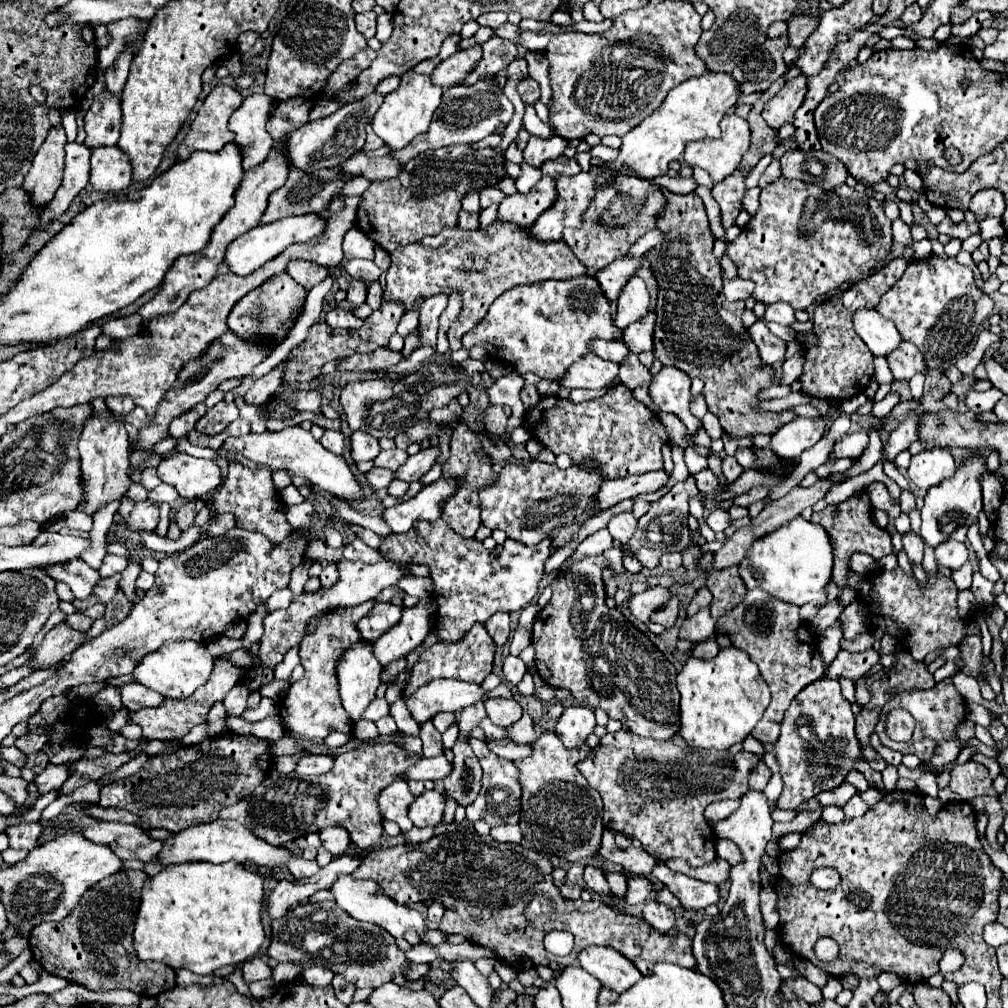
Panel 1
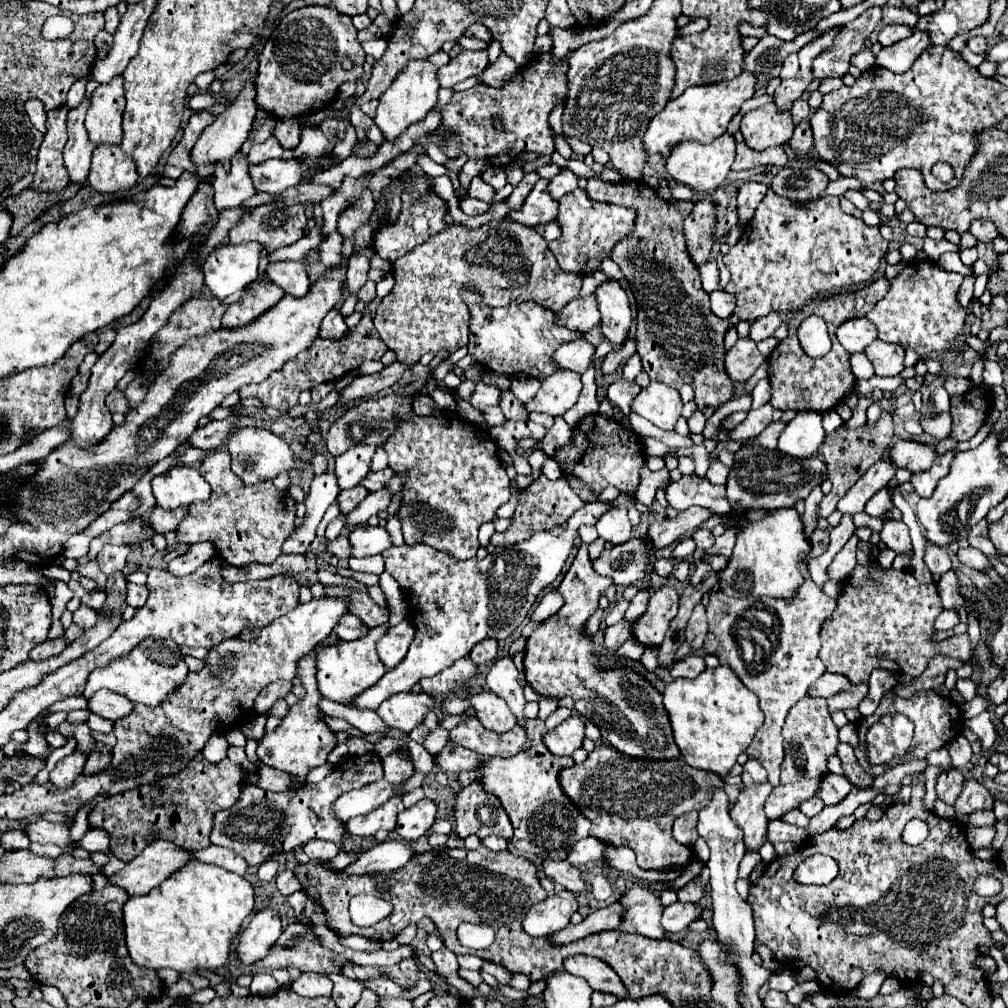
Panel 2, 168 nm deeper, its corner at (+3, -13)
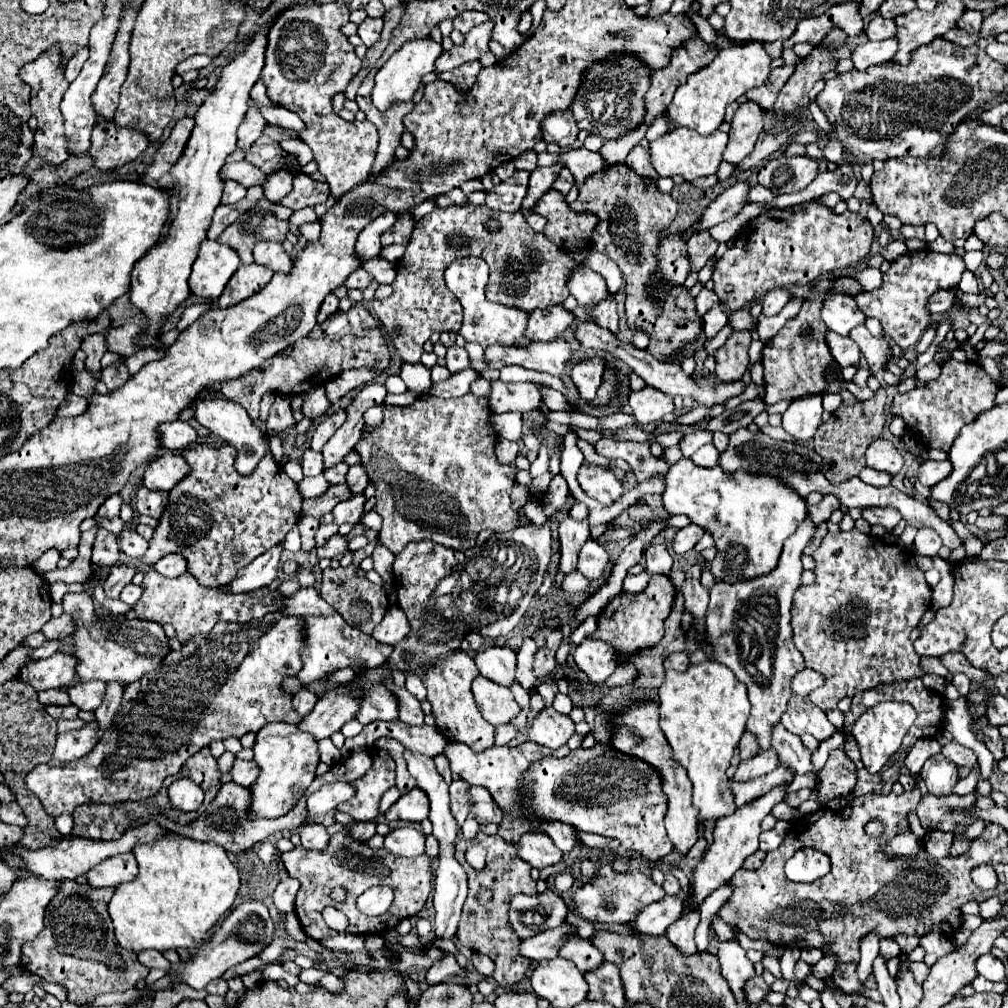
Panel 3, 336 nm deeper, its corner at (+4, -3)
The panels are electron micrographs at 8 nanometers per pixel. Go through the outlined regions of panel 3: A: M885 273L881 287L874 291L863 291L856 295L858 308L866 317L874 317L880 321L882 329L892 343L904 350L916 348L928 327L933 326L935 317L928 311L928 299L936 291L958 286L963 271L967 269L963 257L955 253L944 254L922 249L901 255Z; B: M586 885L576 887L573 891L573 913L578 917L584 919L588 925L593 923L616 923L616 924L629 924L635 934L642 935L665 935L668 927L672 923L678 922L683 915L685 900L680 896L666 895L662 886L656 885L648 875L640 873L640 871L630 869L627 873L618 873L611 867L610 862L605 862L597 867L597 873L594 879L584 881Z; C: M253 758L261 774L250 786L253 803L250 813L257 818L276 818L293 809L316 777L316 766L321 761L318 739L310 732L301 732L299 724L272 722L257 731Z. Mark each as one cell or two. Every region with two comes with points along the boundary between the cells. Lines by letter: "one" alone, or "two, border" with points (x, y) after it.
A: one
B: two, border (665, 894), (660, 900), (651, 902), (628, 923)
C: one

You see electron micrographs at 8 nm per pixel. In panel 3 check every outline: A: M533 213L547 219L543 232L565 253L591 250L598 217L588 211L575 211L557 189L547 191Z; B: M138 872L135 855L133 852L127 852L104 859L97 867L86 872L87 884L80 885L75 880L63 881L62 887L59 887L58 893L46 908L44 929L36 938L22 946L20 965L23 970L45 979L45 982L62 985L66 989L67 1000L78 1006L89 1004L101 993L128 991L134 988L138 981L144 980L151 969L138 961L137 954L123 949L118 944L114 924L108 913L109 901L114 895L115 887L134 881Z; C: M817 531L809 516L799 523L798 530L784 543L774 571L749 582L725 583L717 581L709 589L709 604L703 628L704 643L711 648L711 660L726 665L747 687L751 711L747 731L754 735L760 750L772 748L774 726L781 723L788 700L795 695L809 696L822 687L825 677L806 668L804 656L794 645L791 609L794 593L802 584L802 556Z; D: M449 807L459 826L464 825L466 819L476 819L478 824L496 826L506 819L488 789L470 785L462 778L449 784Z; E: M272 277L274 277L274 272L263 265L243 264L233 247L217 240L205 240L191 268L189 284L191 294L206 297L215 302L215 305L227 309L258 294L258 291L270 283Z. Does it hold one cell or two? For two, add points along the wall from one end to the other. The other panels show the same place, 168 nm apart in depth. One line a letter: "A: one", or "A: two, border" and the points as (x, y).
A: one
B: two, border (87, 884), (89, 883), (94, 887), (114, 887)
C: two, border (805, 668), (800, 670), (790, 682), (790, 690), (793, 693)
D: one
E: two, border (242, 263), (233, 273), (224, 290), (214, 301)

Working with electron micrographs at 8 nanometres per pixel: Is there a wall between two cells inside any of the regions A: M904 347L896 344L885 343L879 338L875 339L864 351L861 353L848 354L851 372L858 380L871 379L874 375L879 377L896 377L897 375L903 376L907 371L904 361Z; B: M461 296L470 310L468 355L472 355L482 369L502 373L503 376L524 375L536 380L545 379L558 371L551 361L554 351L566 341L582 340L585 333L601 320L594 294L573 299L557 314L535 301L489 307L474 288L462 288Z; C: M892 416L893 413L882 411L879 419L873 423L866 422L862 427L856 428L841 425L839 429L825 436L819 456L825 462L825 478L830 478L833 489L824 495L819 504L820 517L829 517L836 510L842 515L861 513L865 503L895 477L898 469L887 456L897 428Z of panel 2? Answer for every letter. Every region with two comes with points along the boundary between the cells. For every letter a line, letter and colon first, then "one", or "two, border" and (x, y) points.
A: two, border (862, 351), (872, 365), (875, 374)
B: two, border (556, 314), (555, 317), (558, 324), (565, 325), (570, 329), (576, 329), (584, 334)
C: two, border (886, 455), (875, 462), (846, 491), (836, 503), (836, 509)

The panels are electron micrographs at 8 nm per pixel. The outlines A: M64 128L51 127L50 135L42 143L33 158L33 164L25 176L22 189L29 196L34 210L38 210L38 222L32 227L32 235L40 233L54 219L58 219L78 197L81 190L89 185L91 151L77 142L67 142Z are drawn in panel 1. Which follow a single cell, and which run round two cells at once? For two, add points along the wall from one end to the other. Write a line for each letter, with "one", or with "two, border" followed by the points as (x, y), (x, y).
A: two, border (67, 142), (64, 147), (64, 167), (60, 185), (54, 195), (37, 209)

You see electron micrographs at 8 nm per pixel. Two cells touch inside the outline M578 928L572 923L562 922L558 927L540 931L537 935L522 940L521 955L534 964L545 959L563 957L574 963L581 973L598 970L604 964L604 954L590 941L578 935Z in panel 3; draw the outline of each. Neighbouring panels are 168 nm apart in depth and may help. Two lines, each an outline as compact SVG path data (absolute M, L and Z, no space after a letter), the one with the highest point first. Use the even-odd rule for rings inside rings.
M568 921L562 922L558 927L540 931L537 935L522 940L521 955L528 957L534 964L545 959L555 959L568 938L577 934L578 928L575 925Z
M578 935L568 938L568 941L559 949L559 957L574 963L583 974L598 970L598 967L605 962L604 954L590 941L582 939Z

